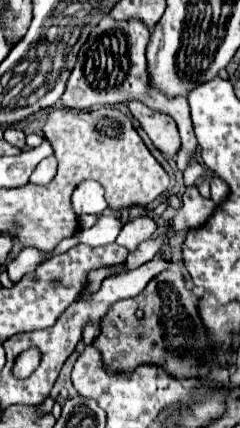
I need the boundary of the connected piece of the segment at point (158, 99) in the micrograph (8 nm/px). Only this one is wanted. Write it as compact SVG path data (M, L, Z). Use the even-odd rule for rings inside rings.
M106 16L88 36L84 48L78 52L78 62L76 68L72 70L72 76L68 78L66 92L62 94L62 108L66 110L84 110L90 106L112 106L120 102L130 102L130 100L140 100L148 108L156 112L168 114L180 130L182 136L182 148L178 152L178 170L186 170L188 162L196 158L196 134L192 120L190 120L190 108L186 98L174 98L168 100L164 94L154 92L148 88L148 70L146 70L146 42L148 42L150 30L142 20L130 18L124 22L118 22L110 16Z

